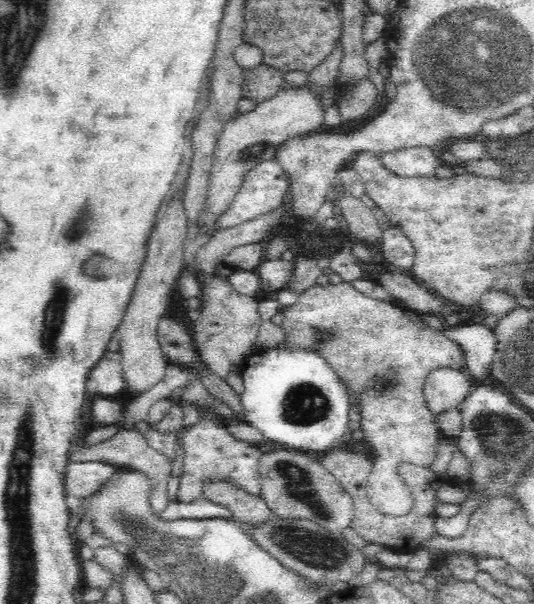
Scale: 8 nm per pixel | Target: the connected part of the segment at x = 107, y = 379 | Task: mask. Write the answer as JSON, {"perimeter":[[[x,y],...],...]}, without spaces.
{"perimeter":[[[106,351],[98,365],[90,371],[90,379],[98,385],[100,397],[126,399],[126,383],[122,377],[122,355]]]}

